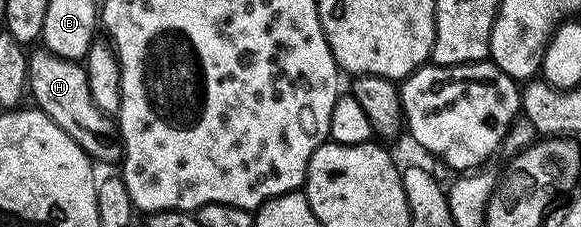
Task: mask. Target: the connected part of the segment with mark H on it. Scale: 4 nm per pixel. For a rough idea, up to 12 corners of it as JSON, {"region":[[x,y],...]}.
{"region":[[31,52],[34,107],[92,159],[120,157],[117,124],[82,63]]}

